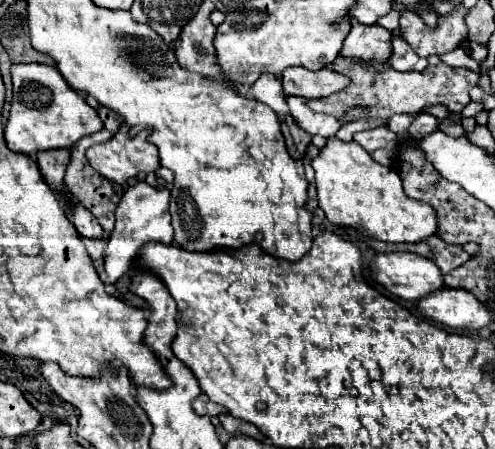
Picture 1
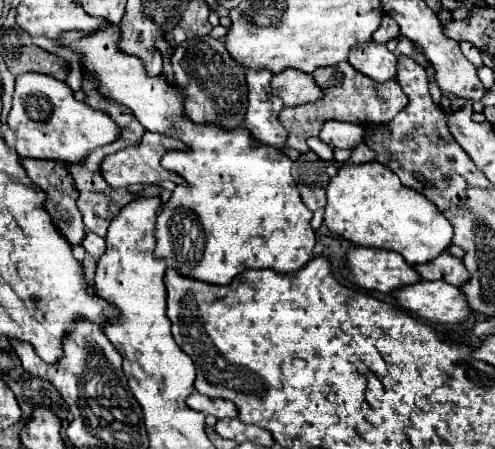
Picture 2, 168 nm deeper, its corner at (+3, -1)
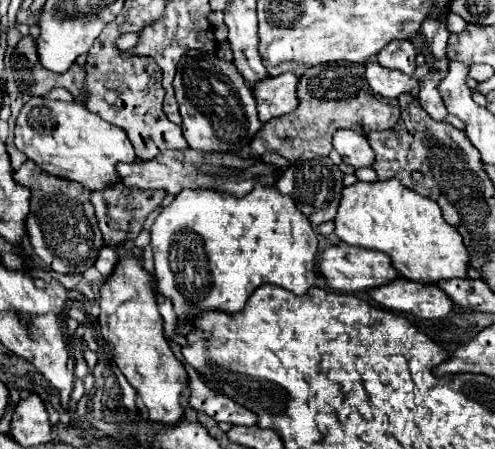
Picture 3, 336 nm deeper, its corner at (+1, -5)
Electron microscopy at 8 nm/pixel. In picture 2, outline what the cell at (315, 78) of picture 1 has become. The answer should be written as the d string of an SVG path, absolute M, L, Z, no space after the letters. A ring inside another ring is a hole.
M285 70L275 74L271 80L271 88L273 94L281 96L285 106L299 106L321 98L321 88L313 84L313 76L305 76L305 72L297 70Z

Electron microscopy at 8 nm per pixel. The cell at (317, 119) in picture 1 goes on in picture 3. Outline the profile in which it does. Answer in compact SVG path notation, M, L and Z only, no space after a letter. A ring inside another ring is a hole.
M337 130L333 136L333 148L341 154L343 162L355 168L371 168L375 162L375 152L363 134L353 130Z

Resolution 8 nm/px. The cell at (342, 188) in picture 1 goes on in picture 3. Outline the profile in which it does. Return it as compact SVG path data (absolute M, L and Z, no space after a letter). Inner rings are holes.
M391 178L387 182L357 182L353 186L343 188L343 198L339 204L339 212L335 218L335 234L351 246L361 246L361 248L371 248L385 252L393 260L393 268L401 278L421 282L421 284L437 284L439 280L449 280L449 278L469 278L469 252L463 244L463 238L451 224L447 224L441 216L441 210L437 208L435 200L423 198L417 192L405 188L399 180Z

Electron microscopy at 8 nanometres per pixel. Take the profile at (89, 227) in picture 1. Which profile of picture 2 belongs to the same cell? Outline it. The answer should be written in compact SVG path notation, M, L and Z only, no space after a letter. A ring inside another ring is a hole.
M87 232L87 234L85 234L85 240L83 240L83 248L85 248L91 256L99 258L99 256L105 252L105 238L101 238L101 236L93 234L93 232Z

